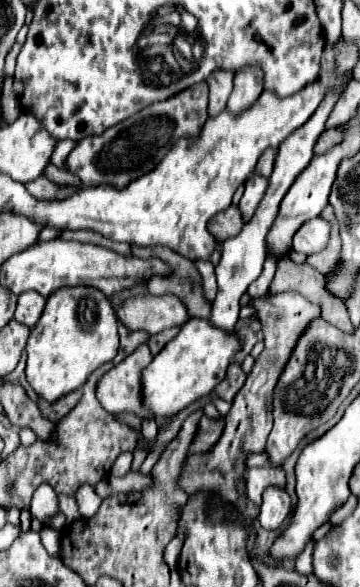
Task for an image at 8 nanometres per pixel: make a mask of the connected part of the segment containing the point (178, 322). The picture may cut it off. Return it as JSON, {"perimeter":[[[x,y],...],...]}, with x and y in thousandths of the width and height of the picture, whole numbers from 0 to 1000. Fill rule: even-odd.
{"perimeter":[[[378,501],[344,508],[322,525],[328,545],[361,562],[400,562],[417,572],[478,559],[506,555],[522,545],[517,521],[489,504],[417,504]]]}

